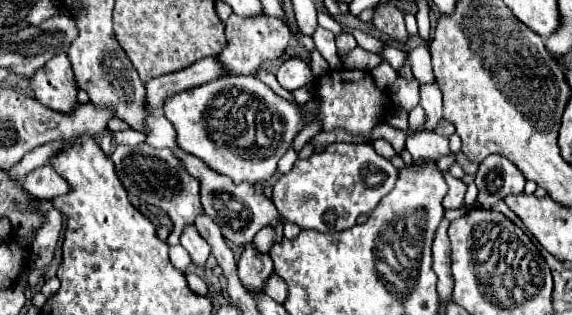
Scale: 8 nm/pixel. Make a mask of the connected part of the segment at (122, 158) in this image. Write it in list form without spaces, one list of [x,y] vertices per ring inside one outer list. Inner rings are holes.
[[[140,143],[136,147],[118,145],[116,151],[110,155],[110,159],[116,165],[118,179],[122,181],[124,189],[132,197],[136,197],[144,203],[156,205],[170,215],[170,219],[174,221],[174,231],[168,237],[168,245],[176,245],[180,239],[182,227],[186,223],[194,223],[194,215],[198,215],[198,211],[202,211],[200,193],[198,193],[198,189],[200,189],[198,179],[188,175],[188,171],[182,169],[178,159],[174,159],[174,155],[170,151],[166,151],[166,149],[158,151],[158,149],[150,147],[148,143]]]

